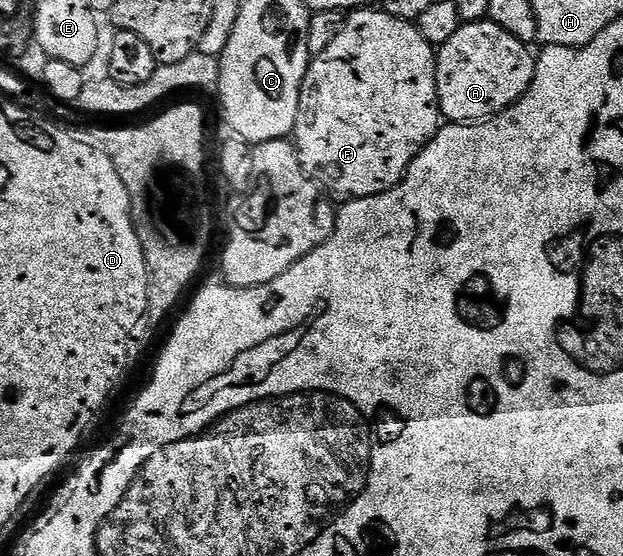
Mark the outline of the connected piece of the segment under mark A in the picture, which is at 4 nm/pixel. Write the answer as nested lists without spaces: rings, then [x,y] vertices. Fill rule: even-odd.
[[[487,18],[461,23],[458,34],[439,45],[436,52],[441,117],[453,124],[490,120],[519,102],[536,76],[536,56],[532,51],[529,45]]]

